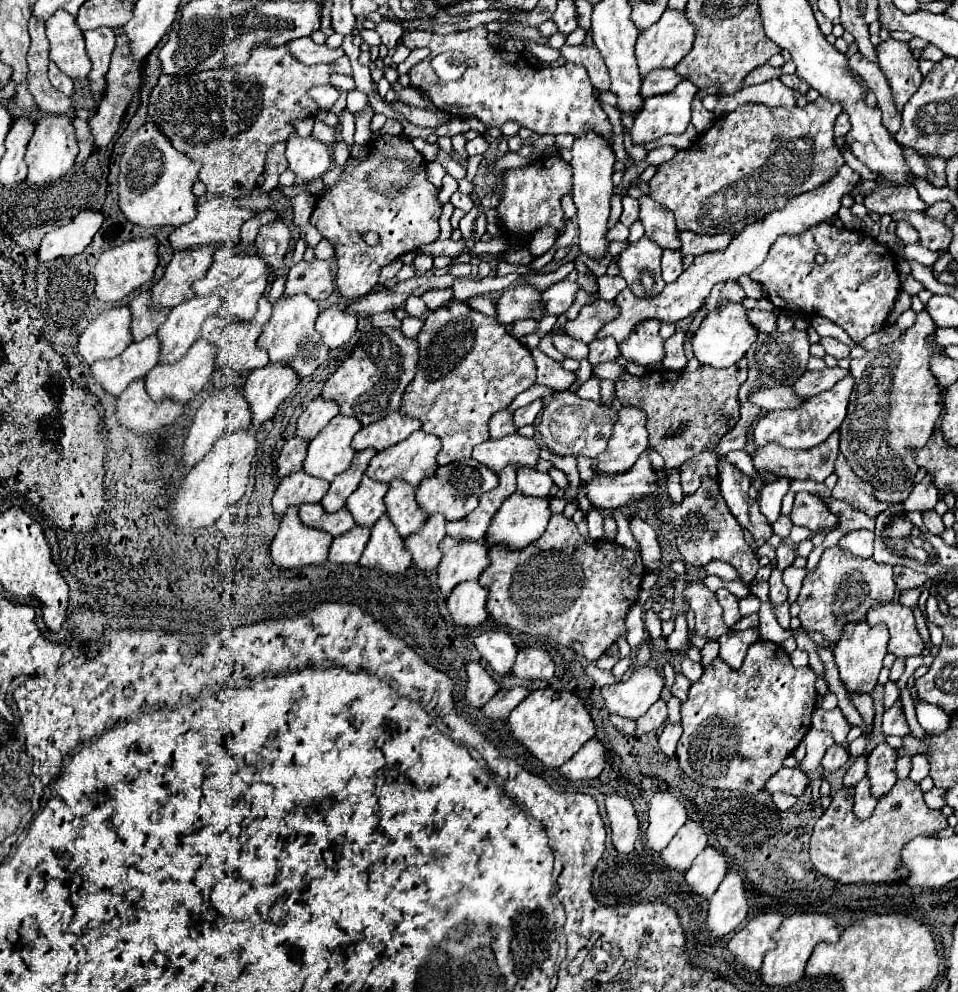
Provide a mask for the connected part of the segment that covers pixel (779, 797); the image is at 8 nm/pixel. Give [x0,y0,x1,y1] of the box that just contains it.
[771,793,797,811]

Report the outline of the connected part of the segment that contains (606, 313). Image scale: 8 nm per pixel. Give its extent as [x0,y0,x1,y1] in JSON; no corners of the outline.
[563,299,617,343]

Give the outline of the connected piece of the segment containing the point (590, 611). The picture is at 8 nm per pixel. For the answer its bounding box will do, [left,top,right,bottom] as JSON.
[479,515,645,661]

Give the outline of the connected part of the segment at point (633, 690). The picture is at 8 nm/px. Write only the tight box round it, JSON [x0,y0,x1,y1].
[601,667,665,721]

